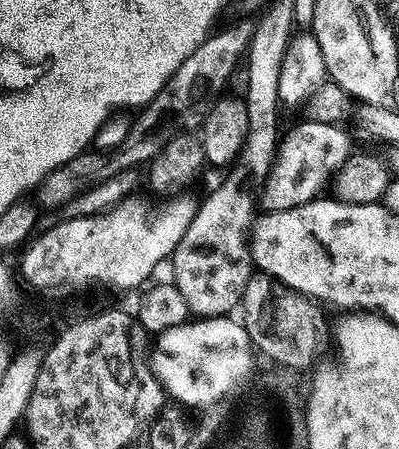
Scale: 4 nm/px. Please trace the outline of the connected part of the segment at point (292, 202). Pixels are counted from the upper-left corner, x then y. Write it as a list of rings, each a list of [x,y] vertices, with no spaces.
[[[309,118],[303,120],[279,141],[279,155],[262,189],[265,211],[286,211],[313,202],[325,191],[322,190],[325,186],[327,189],[334,182],[338,170],[350,158],[350,138],[342,126],[320,124]]]

